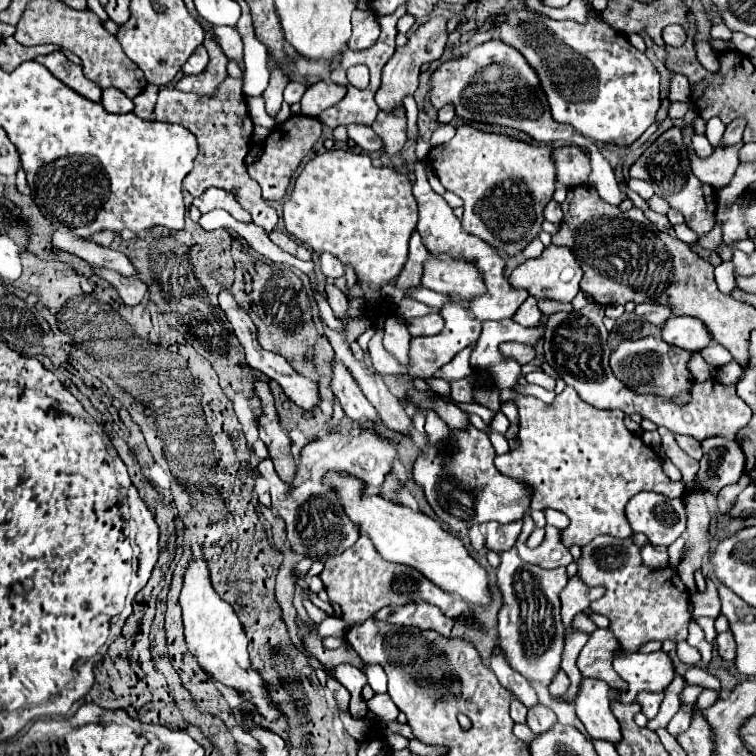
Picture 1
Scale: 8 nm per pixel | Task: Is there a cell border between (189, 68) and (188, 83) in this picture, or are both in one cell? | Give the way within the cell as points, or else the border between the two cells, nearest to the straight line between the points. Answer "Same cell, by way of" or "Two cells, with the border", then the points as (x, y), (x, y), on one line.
Two cells, with the border (185, 75), (200, 74), (207, 67), (209, 61), (208, 52), (205, 48), (205, 45), (202, 45)

